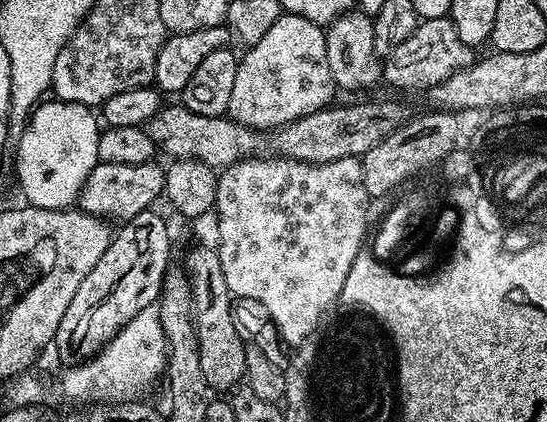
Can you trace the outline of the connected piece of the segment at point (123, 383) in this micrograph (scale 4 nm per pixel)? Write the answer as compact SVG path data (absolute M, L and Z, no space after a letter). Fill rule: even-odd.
M153 304L146 307L146 309L135 311L133 312L133 314L129 316L129 318L130 320L128 320L127 323L123 325L122 332L120 332L119 335L116 336L115 339L112 340L111 343L108 344L106 348L104 348L105 346L103 346L101 350L99 350L97 354L95 354L93 357L87 358L85 361L79 362L77 365L74 365L74 366L79 365L79 367L72 368L71 371L68 372L67 375L63 377L62 391L64 394L67 395L68 398L94 399L90 401L126 401L129 400L131 397L137 396L134 395L137 393L137 391L144 390L148 385L152 384L157 379L157 377L159 379L159 377L165 372L165 365L166 365L166 360L168 358L168 352L166 350L166 338L164 337L163 326L162 324L160 324L160 317L157 306Z

